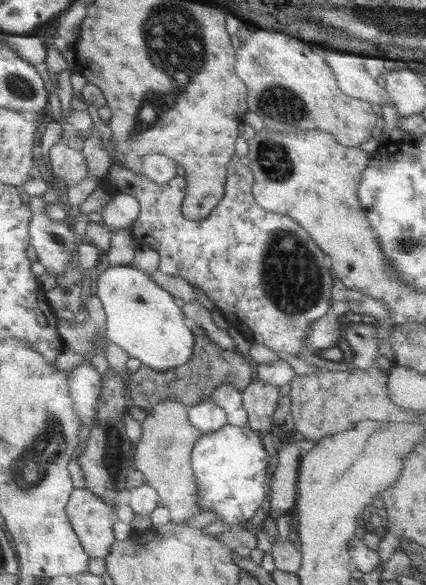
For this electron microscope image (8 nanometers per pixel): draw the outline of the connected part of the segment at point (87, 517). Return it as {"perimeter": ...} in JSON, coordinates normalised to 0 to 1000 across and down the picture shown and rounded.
{"perimeter":[[[178,834],[160,865],[160,877],[188,916],[190,928],[211,947],[211,954],[251,954],[263,945],[265,932],[272,932],[275,926],[265,899],[277,885],[268,863],[246,858],[223,839]]]}

